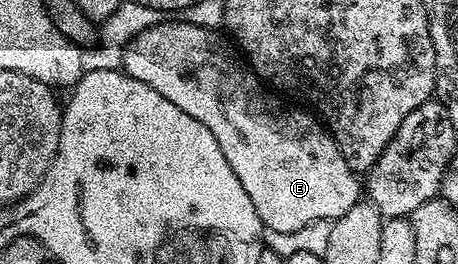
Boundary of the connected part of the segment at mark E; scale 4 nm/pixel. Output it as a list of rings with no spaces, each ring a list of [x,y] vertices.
[[[162,19],[159,20],[157,25],[143,27],[127,43],[125,49],[121,50],[121,68],[132,79],[140,79],[140,83],[148,83],[148,87],[160,91],[160,95],[164,95],[164,99],[168,99],[168,103],[176,103],[176,107],[180,107],[180,111],[185,111],[186,114],[192,115],[192,119],[196,119],[196,123],[204,123],[204,127],[208,127],[208,131],[212,131],[216,143],[220,143],[220,151],[224,151],[224,159],[228,159],[228,167],[232,167],[232,171],[236,171],[236,179],[240,179],[240,187],[244,187],[244,191],[248,191],[248,199],[252,199],[252,207],[256,207],[256,215],[260,215],[260,219],[266,229],[271,229],[272,231],[300,231],[300,227],[308,227],[317,221],[333,223],[340,215],[344,215],[344,211],[348,211],[348,207],[352,207],[360,200],[359,178],[348,167],[344,155],[340,155],[340,147],[336,147],[334,137],[329,129],[322,124],[321,120],[316,119],[315,114],[305,108],[302,108],[303,110],[289,109],[286,105],[277,105],[269,97],[271,94],[264,88],[263,82],[258,80],[258,76],[254,74],[254,70],[250,68],[249,64],[243,63],[237,56],[234,58],[230,54],[231,46],[227,44],[224,37],[224,42],[222,42],[221,36],[223,37],[221,32],[205,29],[199,25],[184,23],[181,19]]]

